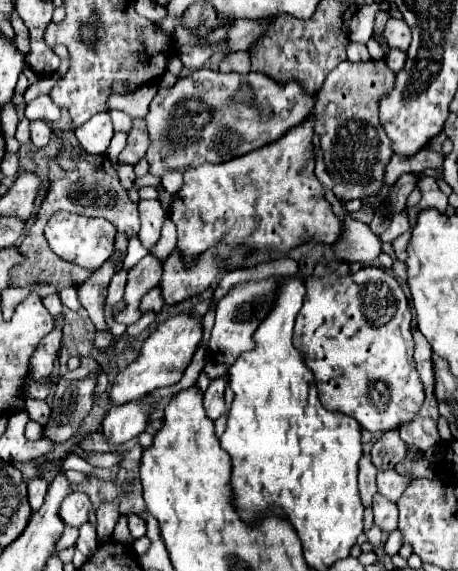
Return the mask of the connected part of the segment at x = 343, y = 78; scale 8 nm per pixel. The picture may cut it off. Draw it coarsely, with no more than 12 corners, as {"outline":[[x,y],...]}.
{"outline":[[384,58],[344,60],[316,96],[314,132],[338,198],[382,188],[394,152],[378,98]]}

